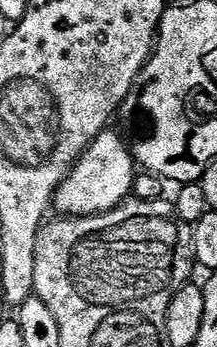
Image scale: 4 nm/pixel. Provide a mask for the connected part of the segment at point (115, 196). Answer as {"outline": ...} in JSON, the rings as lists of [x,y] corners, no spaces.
{"outline":[[[107,131],[100,134],[82,153],[70,174],[62,181],[52,202],[55,210],[71,217],[91,217],[115,209],[131,196],[136,176],[136,162],[129,144],[118,133]]]}

